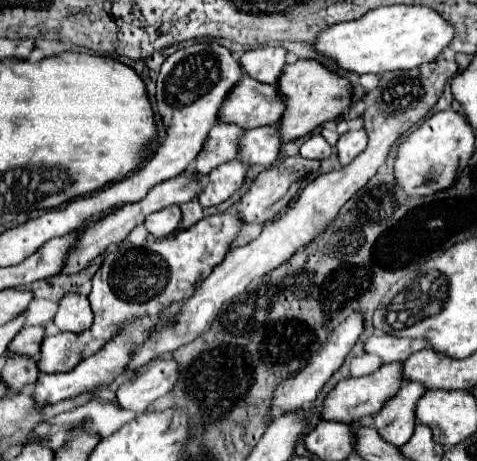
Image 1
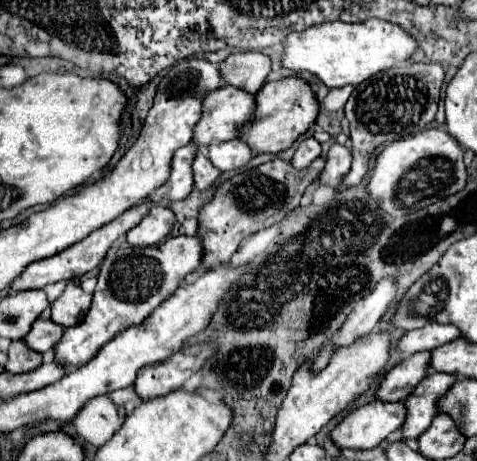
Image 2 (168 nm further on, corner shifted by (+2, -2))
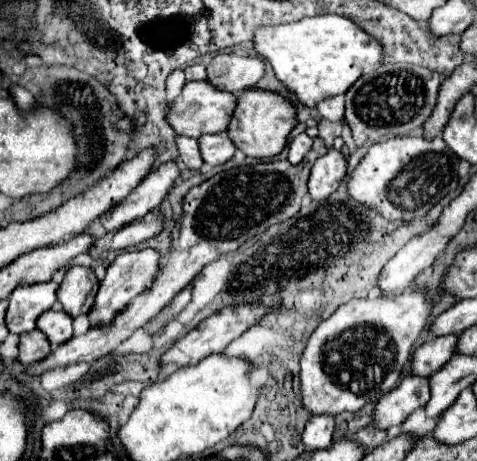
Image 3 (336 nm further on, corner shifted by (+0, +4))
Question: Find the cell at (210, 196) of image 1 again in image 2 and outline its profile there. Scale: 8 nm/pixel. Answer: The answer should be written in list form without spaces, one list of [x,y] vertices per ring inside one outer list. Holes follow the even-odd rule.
[[[198,152],[196,160],[194,160],[194,180],[196,180],[196,188],[198,190],[208,190],[214,186],[214,182],[220,178],[220,170],[214,168],[214,164],[210,162],[210,158],[206,158],[204,152]]]

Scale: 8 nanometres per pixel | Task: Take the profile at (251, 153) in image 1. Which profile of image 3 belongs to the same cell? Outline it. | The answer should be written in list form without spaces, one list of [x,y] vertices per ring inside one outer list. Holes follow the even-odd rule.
[[[226,132],[204,134],[198,138],[198,146],[200,146],[202,160],[210,166],[218,166],[218,164],[228,162],[232,158],[232,154],[236,152],[236,146],[226,136]]]

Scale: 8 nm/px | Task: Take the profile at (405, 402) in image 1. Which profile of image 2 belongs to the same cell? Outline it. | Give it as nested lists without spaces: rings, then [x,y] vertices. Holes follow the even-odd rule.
[[[430,372],[416,388],[414,392],[404,400],[406,406],[406,422],[402,424],[400,432],[404,440],[416,440],[432,422],[436,416],[436,400],[456,382],[456,376],[442,374],[442,372]]]

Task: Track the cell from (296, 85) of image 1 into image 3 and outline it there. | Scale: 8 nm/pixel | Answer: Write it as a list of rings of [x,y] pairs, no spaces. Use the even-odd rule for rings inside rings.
[[[246,90],[236,100],[234,120],[228,124],[228,136],[238,150],[250,158],[272,158],[286,146],[286,138],[296,124],[296,108],[280,94],[268,90]]]

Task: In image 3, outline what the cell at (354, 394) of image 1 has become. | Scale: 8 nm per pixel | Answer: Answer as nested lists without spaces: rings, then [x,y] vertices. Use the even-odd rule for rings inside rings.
[[[438,336],[416,348],[412,358],[412,374],[432,376],[456,354],[458,336]]]

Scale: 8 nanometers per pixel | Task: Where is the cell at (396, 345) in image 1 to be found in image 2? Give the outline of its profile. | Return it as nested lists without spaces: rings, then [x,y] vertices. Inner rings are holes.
[[[428,324],[418,330],[410,330],[396,342],[396,350],[402,356],[410,356],[424,350],[434,350],[446,342],[458,338],[458,328],[448,324]]]

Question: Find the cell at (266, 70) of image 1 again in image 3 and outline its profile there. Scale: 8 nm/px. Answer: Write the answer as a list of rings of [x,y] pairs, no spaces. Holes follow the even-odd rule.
[[[216,54],[208,68],[208,82],[226,92],[238,92],[252,88],[264,76],[264,62],[260,58],[236,56],[236,54]]]

